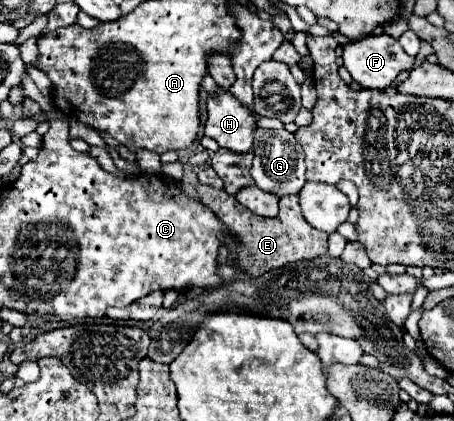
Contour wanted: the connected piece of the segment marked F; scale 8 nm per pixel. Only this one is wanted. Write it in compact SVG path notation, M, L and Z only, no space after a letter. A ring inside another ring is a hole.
M371 34L359 42L343 44L343 66L349 70L353 80L359 82L363 88L383 90L393 84L393 80L401 70L411 70L415 66L415 58L405 54L405 50L401 50L401 44L395 38L387 34L379 34L379 36Z

